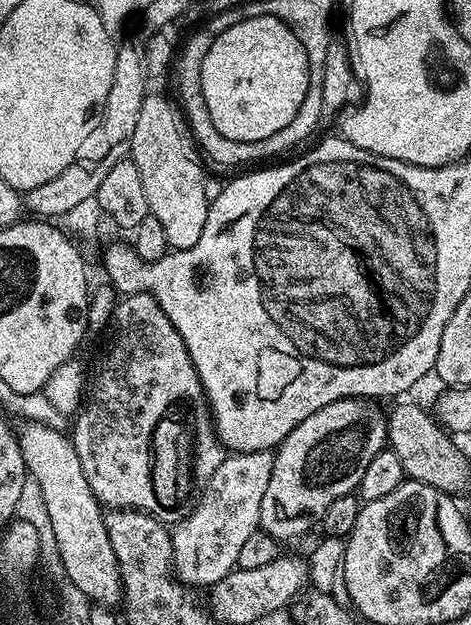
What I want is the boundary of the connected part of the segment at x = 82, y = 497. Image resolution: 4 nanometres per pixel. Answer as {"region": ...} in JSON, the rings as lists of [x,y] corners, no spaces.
{"region":[[[24,421],[21,426],[17,430],[21,456],[27,465],[28,475],[41,488],[64,564],[66,581],[81,588],[90,603],[118,607],[123,596],[119,561],[117,556],[113,556],[113,544],[109,544],[104,507],[95,499],[89,480],[85,480],[77,448],[73,448],[70,437],[63,430],[54,430],[31,421]]]}

